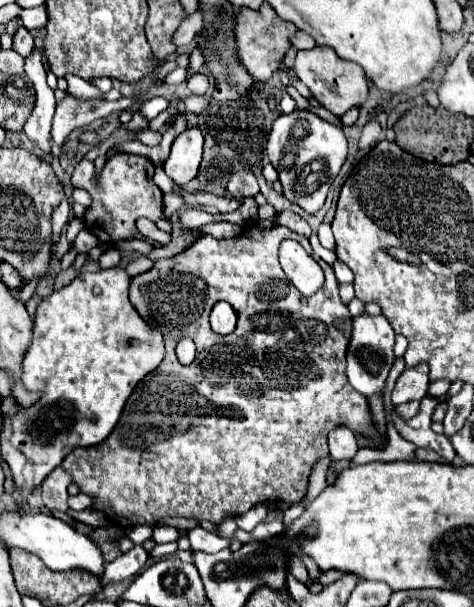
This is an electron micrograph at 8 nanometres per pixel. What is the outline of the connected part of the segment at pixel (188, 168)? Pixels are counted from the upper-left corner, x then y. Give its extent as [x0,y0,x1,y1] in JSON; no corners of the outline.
[163,128,205,186]

